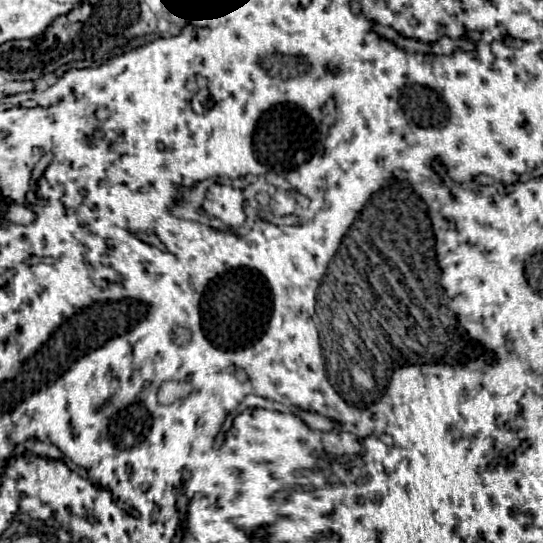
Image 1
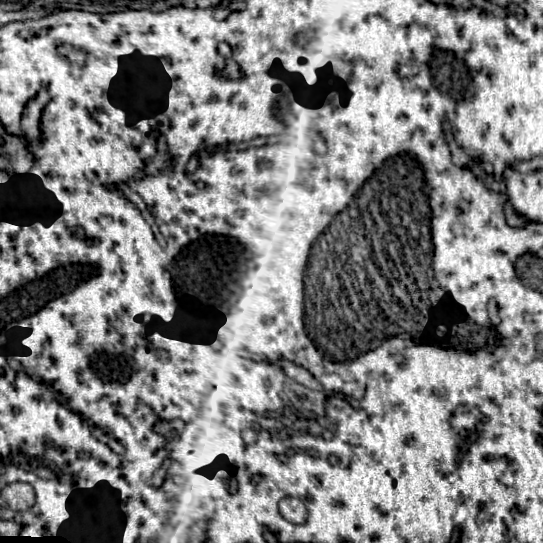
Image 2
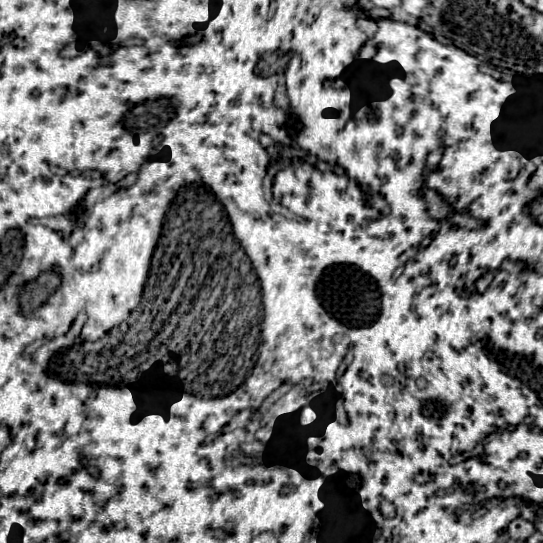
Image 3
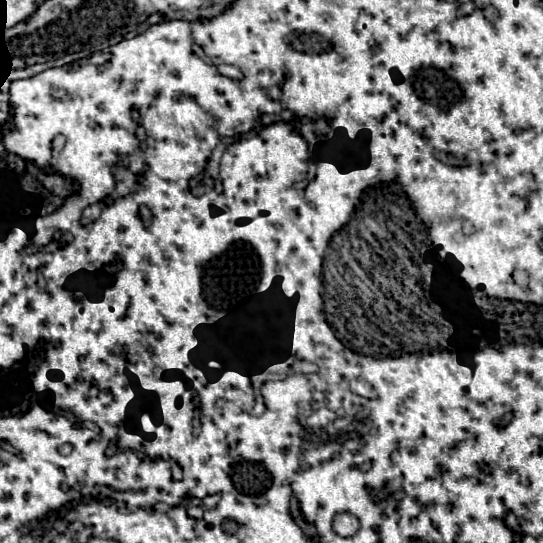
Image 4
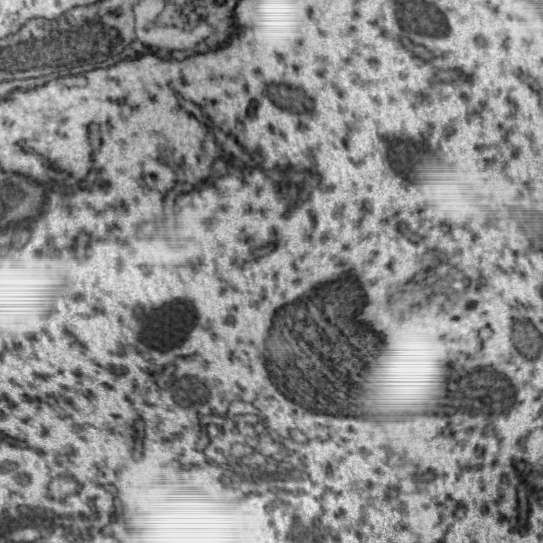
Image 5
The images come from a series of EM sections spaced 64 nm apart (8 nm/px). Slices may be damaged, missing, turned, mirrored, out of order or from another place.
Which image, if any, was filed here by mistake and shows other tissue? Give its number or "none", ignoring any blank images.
none

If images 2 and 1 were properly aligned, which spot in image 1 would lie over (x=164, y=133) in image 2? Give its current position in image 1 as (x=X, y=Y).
(x=171, y=172)

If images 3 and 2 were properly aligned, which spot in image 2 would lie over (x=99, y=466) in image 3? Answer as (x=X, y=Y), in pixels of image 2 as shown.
(x=458, y=441)

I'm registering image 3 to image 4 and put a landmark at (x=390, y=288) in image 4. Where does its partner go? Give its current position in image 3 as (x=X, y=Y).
(x=193, y=325)

